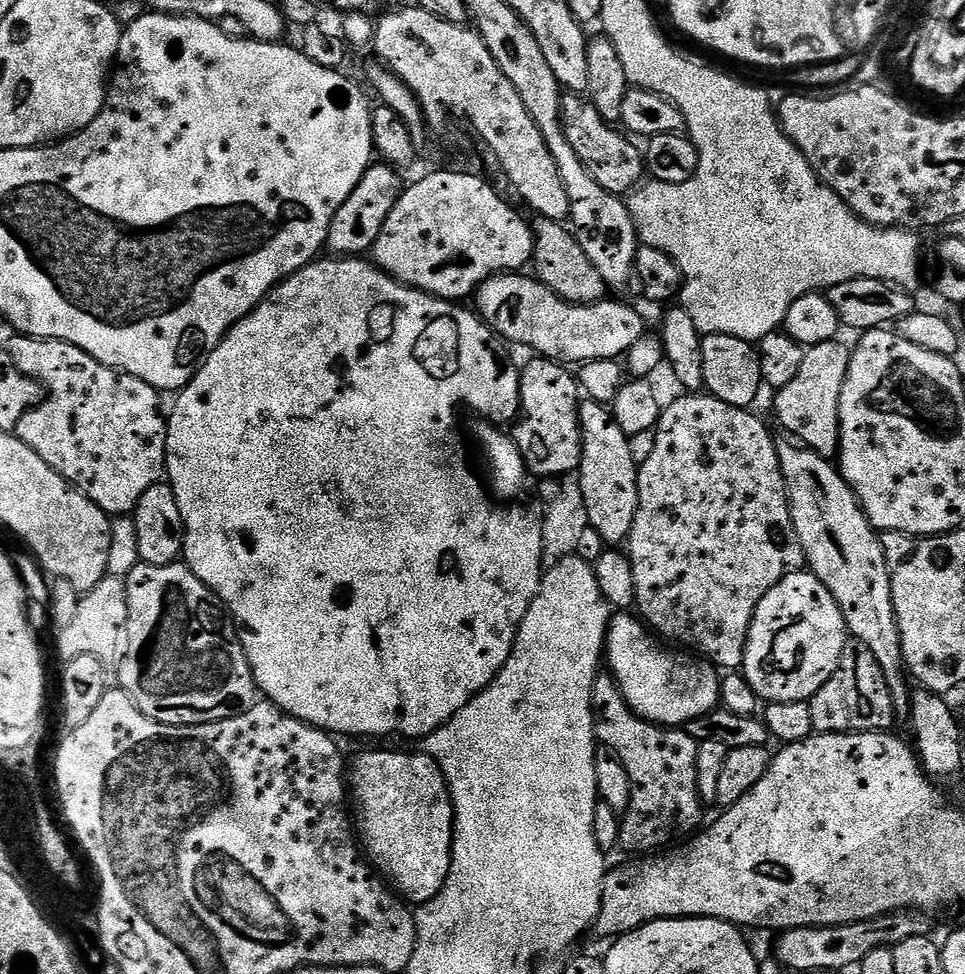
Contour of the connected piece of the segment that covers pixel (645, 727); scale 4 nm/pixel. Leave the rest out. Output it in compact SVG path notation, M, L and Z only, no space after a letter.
M597 675L592 687L596 738L626 766L632 787L630 806L622 813L619 847L640 852L636 854L656 854L677 842L687 841L701 827L698 741L679 727L664 727L644 720L627 704L615 677L604 675Z

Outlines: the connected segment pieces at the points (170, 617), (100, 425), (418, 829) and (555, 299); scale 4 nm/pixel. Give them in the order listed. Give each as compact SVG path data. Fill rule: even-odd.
M136 562L136 565L129 570L126 575L126 598L128 599L128 630L126 633L126 648L128 644L128 653L120 660L120 680L119 687L124 689L126 694L130 694L132 701L150 718L154 718L163 724L170 726L182 726L183 724L213 724L223 720L233 720L250 710L258 702L258 689L256 679L252 673L252 667L248 661L248 655L244 649L244 640L239 636L237 625L227 608L221 604L219 598L211 592L205 584L198 579L188 568L187 564L177 562L167 564L166 566L154 566Z
M16 334L13 337L13 340L6 344L6 350L12 355L14 362L18 362L18 370L22 370L22 374L34 378L46 389L46 399L39 408L30 409L26 418L22 418L22 422L18 422L18 426L14 430L15 435L19 436L22 442L26 442L26 446L30 446L30 450L34 450L34 454L38 454L38 458L42 458L42 462L49 464L63 480L67 480L69 484L73 485L75 491L82 493L90 502L94 502L94 506L107 512L109 517L117 518L116 516L124 515L127 517L129 514L135 513L142 494L146 494L146 490L150 490L150 486L161 483L166 472L164 455L166 454L168 422L165 409L164 412L160 409L160 399L162 399L160 389L142 382L142 378L134 378L125 372L117 372L116 369L98 362L93 356L86 354L86 350L82 350L70 342L43 340L37 336L25 336L23 334Z
M364 752L353 764L351 761L350 804L354 809L354 827L358 839L375 871L397 893L419 906L437 896L442 886L446 886L452 861L456 815L448 783L436 761L427 754L413 752Z
M501 274L484 281L475 293L475 307L479 315L491 325L493 332L505 341L525 344L541 357L567 362L572 366L583 366L590 360L614 360L627 354L646 333L644 316L628 304L619 304L613 298L599 300L597 304L569 304L554 290L550 290L538 278L532 280L528 274Z

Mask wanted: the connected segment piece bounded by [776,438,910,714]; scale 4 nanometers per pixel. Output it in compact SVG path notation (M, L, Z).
M783 439L776 440L776 453L788 495L790 518L794 522L794 530L798 530L798 538L802 542L807 567L824 583L826 590L830 590L830 594L834 594L844 615L844 624L848 627L849 633L855 639L866 642L866 646L870 646L874 658L878 658L878 666L882 666L882 674L886 678L886 686L890 690L897 713L907 713L910 705L910 687L908 688L910 676L906 671L900 631L896 625L890 570L877 529L872 527L868 516L860 507L860 501L853 494L850 485L840 475L839 467L829 457L818 455L814 449L805 448L795 439Z

